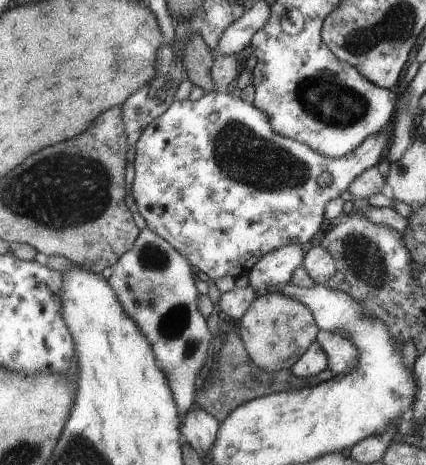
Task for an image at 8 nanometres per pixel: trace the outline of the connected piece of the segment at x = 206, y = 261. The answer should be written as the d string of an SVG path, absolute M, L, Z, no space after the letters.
M226 90L205 93L197 100L176 100L162 115L149 123L149 126L142 132L142 135L135 143L136 155L133 163L135 176L132 182L133 199L136 200L138 211L146 220L147 227L166 241L171 242L181 254L188 257L192 265L198 267L202 273L206 273L208 278L215 280L225 275L238 278L249 273L268 252L287 245L304 245L306 241L310 241L314 237L314 233L318 231L322 219L324 219L324 205L330 199L340 196L344 190L347 190L355 177L359 176L365 169L378 165L380 159L382 159L384 147L386 147L386 143L388 143L388 139L393 133L392 125L394 124L395 117L393 117L393 121L388 125L386 131L382 130L379 133L373 133L354 152L348 156L334 159L316 153L316 150L312 150L311 146L305 143L276 133L271 126L268 114L265 114L263 110L258 109L254 104L241 100L240 97L232 97Z

